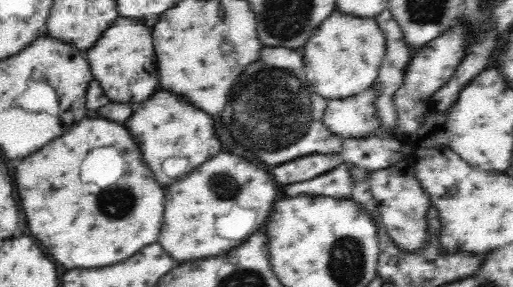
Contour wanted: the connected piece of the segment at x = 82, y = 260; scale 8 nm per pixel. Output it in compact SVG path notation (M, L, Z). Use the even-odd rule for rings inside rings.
M86 118L76 122L66 134L52 140L48 146L40 150L44 158L28 156L18 164L16 170L16 188L20 194L22 208L26 212L28 226L32 234L40 240L40 244L52 254L54 260L64 264L66 268L102 268L110 266L134 256L144 246L158 242L161 235L163 214L165 209L166 195L165 186L156 182L153 169L144 159L141 146L132 138L132 132L126 130L122 124L106 120L106 118ZM102 146L114 146L120 150L124 158L126 172L122 178L108 190L90 190L90 186L84 186L80 180L80 164L86 160L86 152Z

